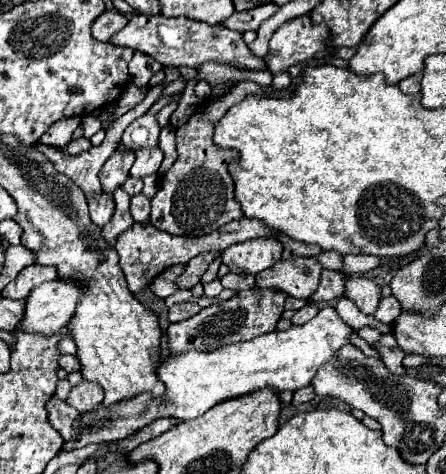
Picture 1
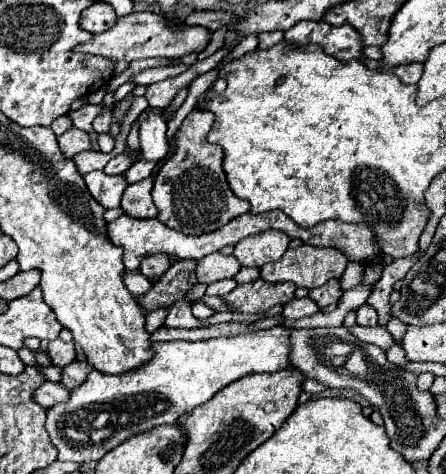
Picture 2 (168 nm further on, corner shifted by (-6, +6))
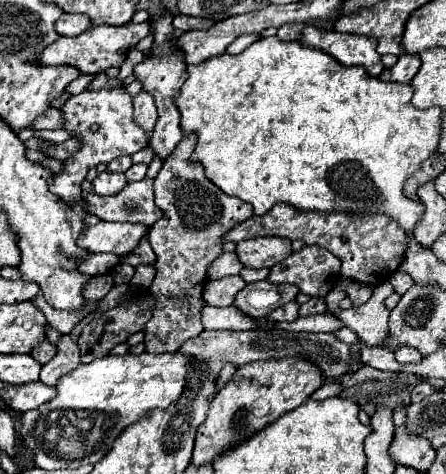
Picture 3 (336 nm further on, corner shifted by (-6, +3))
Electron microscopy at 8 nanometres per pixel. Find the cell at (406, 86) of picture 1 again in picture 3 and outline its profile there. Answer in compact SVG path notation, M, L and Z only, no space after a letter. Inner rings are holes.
M400 55L398 57L398 63L390 69L392 73L392 81L398 81L398 83L410 83L414 79L414 75L418 73L420 69L420 57L418 55Z

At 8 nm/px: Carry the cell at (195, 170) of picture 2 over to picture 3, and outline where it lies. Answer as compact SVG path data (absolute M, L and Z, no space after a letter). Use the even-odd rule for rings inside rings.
M184 135L154 179L156 205L164 211L164 217L148 229L148 241L158 257L158 273L148 287L148 293L154 297L154 313L144 325L144 345L148 353L174 353L186 339L196 337L204 329L200 317L206 307L202 297L206 271L222 253L222 237L254 215L250 203L226 195L208 181L200 163L188 163L194 141L194 135Z

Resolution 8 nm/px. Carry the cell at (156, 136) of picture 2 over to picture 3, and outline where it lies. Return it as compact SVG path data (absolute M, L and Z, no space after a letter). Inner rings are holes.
M142 89L136 97L134 97L134 121L148 133L152 135L154 123L156 123L158 115L156 115L156 105L154 105L154 97Z

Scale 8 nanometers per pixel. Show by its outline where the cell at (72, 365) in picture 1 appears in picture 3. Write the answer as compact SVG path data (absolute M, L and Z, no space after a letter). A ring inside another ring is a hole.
M44 341L42 345L36 345L32 351L30 351L42 365L44 363L48 363L52 357L54 357L54 353L56 353L56 347L52 345L52 343L48 343L48 341Z

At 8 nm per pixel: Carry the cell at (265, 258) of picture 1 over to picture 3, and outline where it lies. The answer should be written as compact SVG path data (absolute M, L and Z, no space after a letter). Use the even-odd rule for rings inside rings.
M256 237L236 245L236 253L244 267L274 267L292 253L290 239L282 237Z

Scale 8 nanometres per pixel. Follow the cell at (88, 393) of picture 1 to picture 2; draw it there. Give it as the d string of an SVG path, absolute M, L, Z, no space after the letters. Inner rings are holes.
M74 360L70 366L62 368L62 384L68 388L68 390L76 390L78 386L82 386L82 382L86 382L88 374L90 374L90 366L86 360Z

